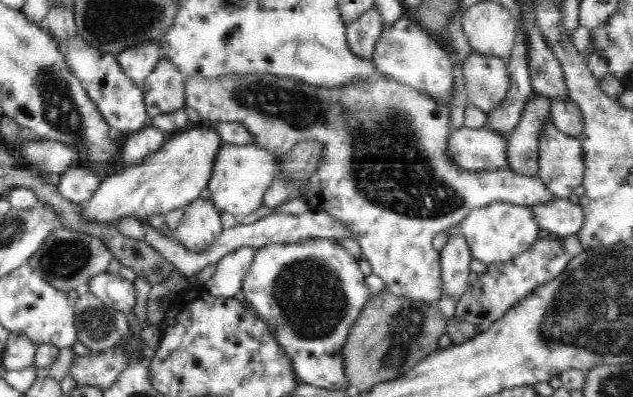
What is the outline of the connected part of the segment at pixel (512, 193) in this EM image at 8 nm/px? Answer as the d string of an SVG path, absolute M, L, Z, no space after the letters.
M380 73L376 74L376 76L366 75L363 79L358 75L348 84L332 88L313 86L308 83L296 84L296 79L272 80L272 76L252 76L252 80L215 80L214 84L200 84L200 80L190 80L190 78L185 80L184 78L184 88L186 106L197 110L201 120L240 123L253 136L256 145L268 149L276 158L292 150L298 142L310 142L310 140L324 142L324 146L326 146L326 168L320 166L320 170L316 170L304 184L303 197L306 198L308 206L314 209L319 206L324 206L324 208L328 206L330 212L334 208L338 208L338 218L342 222L348 222L352 226L352 230L354 230L356 240L353 240L353 242L356 242L361 252L361 256L358 259L365 258L370 264L373 274L378 275L385 282L386 288L397 298L405 298L405 300L411 300L412 303L419 303L421 306L427 306L427 308L436 307L436 302L439 300L443 290L440 274L440 252L434 250L434 246L432 246L432 236L436 232L452 228L454 224L462 223L464 218L470 214L470 211L490 206L492 203L510 203L512 206L526 205L532 207L534 204L544 204L544 202L550 202L550 200L554 199L552 194L545 190L539 175L534 178L527 178L524 175L516 174L510 167L494 171L468 171L460 168L450 156L448 143L451 142L456 131L454 131L454 128L450 128L450 108L448 108L448 104L444 104L444 99L440 97L430 98L428 93Z

